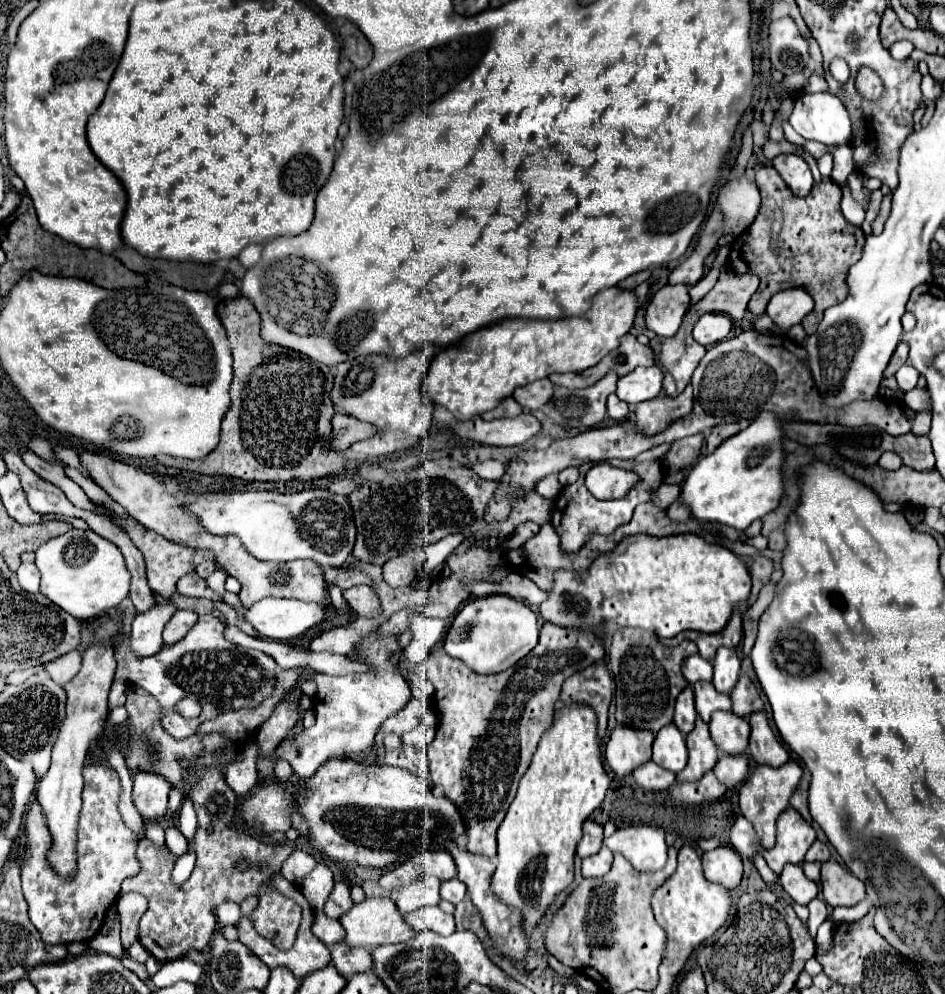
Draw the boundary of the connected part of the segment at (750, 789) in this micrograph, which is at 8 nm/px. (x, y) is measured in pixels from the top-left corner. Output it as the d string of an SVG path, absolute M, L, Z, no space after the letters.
M795 761L785 763L781 769L773 769L769 765L759 765L749 775L749 779L743 783L743 787L739 791L741 813L743 813L743 817L749 823L753 823L753 827L755 827L759 839L761 839L761 847L763 849L769 849L769 847L775 845L775 823L777 823L777 817L783 813L785 807L789 807L789 797L797 789L801 775L803 775L803 769Z

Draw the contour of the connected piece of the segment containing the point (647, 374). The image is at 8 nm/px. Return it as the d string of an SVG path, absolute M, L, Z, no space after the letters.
M657 365L653 367L637 367L617 383L617 397L627 403L641 403L655 399L661 393L663 373Z

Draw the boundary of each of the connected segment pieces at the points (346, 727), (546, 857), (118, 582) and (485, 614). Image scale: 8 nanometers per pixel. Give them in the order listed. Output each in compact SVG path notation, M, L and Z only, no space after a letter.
M371 633L357 643L355 653L361 661L375 667L373 673L351 673L351 675L339 675L331 677L325 673L315 673L313 681L317 683L319 691L313 697L313 709L315 709L315 725L311 729L303 729L297 737L293 737L291 743L281 743L273 753L265 755L257 763L259 781L273 781L275 777L275 763L279 759L285 759L293 773L301 779L311 777L319 765L323 765L329 757L345 757L351 753L361 753L373 745L375 733L383 725L385 719L391 715L397 715L411 699L411 689L403 675L399 673L399 653L401 647L397 643L397 637L379 637L377 633Z
M567 705L561 709L553 727L541 737L529 771L519 783L515 801L511 803L499 831L497 831L497 869L491 877L491 889L497 901L517 909L523 919L523 931L527 941L533 929L543 919L557 893L565 891L573 883L573 859L577 843L583 837L583 821L601 805L609 789L609 777L601 763L601 751L597 741L597 717L587 705Z
M71 529L49 539L37 549L35 563L41 571L41 593L75 619L85 621L107 613L129 595L131 577L121 551L91 529Z
M489 595L489 597L475 597L471 599L455 617L453 625L445 637L445 651L451 657L463 659L473 671L489 675L501 673L515 665L521 657L525 657L533 645L539 641L539 625L537 613L509 597L509 595Z

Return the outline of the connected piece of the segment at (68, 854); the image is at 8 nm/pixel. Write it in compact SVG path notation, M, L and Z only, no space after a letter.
M109 619L97 631L97 641L83 651L83 665L81 671L65 685L67 691L67 717L59 727L59 737L53 747L51 767L43 781L37 785L37 803L41 805L47 827L51 833L51 847L47 853L47 861L51 869L59 877L73 879L77 873L77 857L75 857L75 839L77 839L77 821L81 811L81 789L83 789L83 763L89 745L99 737L103 731L103 723L107 717L107 695L115 675L115 655L111 639L119 635L119 621Z

